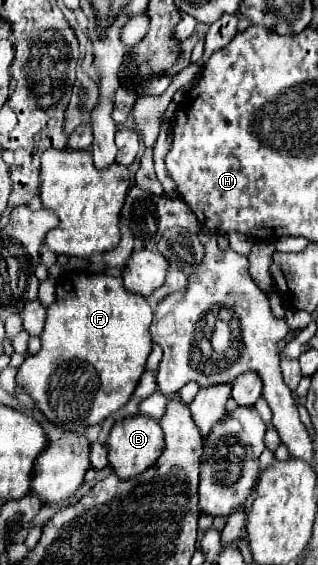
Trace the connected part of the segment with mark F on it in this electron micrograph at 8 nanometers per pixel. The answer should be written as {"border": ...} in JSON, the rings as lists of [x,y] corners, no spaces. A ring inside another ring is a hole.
{"border":[[[67,273],[57,283],[57,297],[47,307],[47,321],[41,333],[41,351],[23,361],[17,371],[17,381],[27,387],[33,401],[51,423],[83,433],[89,425],[101,423],[111,413],[121,409],[133,395],[151,353],[149,325],[153,321],[153,309],[141,295],[129,293],[123,287],[121,277],[107,273]]]}

